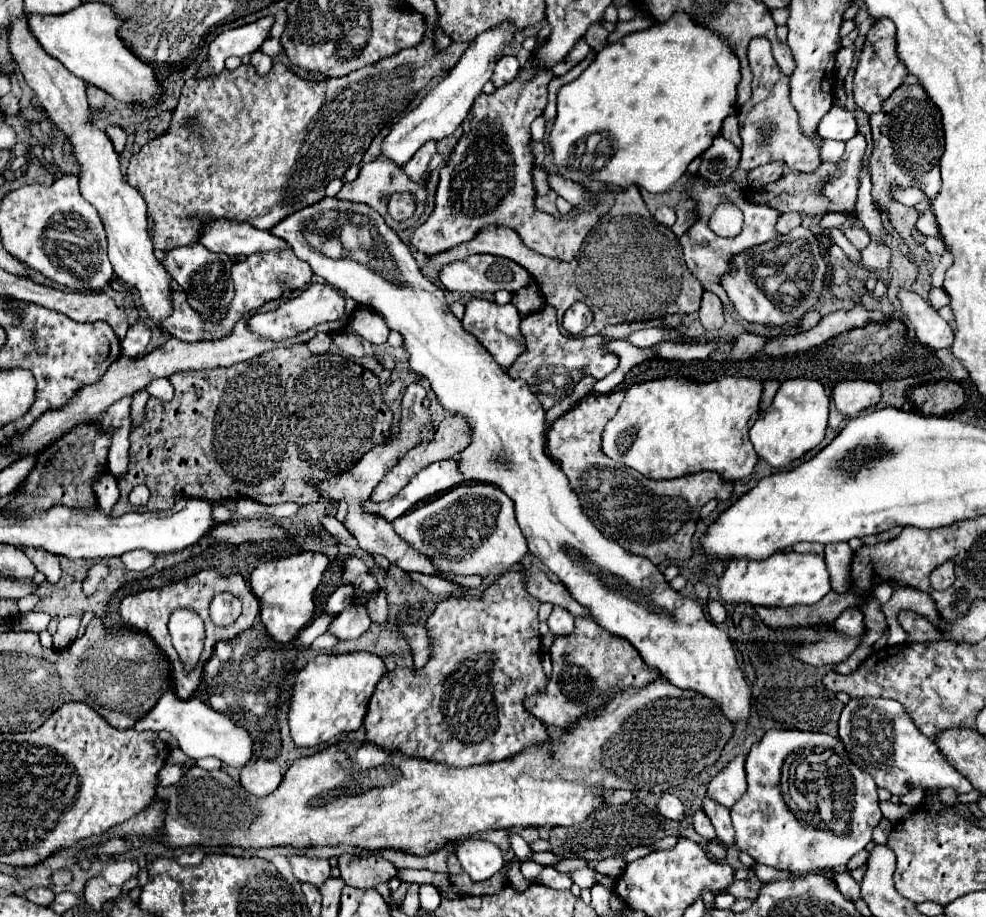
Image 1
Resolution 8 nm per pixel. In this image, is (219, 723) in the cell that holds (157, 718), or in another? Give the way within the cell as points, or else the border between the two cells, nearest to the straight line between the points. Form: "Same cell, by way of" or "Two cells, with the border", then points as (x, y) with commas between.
Same cell, by way of (188, 719)

